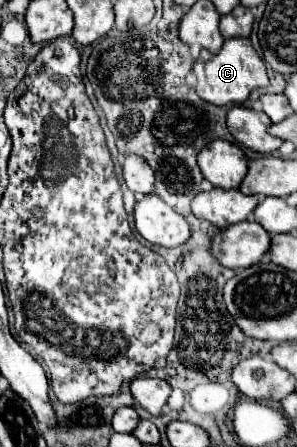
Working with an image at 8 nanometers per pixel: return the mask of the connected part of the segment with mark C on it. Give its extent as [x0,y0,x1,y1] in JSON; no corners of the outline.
[193,38,269,106]

